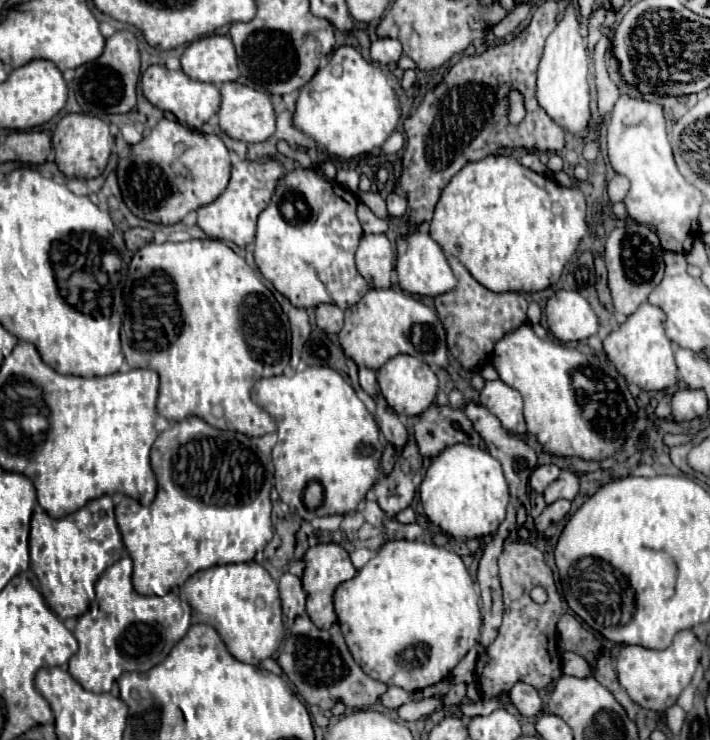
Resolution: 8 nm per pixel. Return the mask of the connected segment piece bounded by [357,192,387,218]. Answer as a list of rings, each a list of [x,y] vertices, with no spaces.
[[[357,192],[359,200],[363,204],[367,204],[377,216],[385,218],[387,216],[387,208],[385,208],[385,200],[379,196],[379,192]]]

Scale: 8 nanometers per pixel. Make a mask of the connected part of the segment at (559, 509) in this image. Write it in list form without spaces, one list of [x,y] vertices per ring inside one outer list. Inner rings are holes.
[[[557,500],[553,502],[551,506],[547,506],[541,516],[537,518],[537,528],[545,528],[549,524],[557,524],[561,522],[567,514],[569,514],[569,508],[571,508],[571,502],[569,500]]]

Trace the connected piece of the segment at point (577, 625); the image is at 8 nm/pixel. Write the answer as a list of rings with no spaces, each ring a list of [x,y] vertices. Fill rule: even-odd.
[[[561,614],[557,622],[557,636],[559,636],[559,644],[563,650],[575,652],[583,656],[589,664],[595,664],[597,654],[601,650],[601,642],[573,614]]]

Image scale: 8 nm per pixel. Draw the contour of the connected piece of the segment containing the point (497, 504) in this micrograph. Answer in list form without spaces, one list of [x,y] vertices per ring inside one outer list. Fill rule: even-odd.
[[[467,444],[445,448],[431,462],[421,482],[419,496],[427,518],[439,526],[441,532],[463,540],[495,534],[499,524],[505,520],[505,508],[509,504],[509,488],[499,460],[495,460],[487,450]]]

